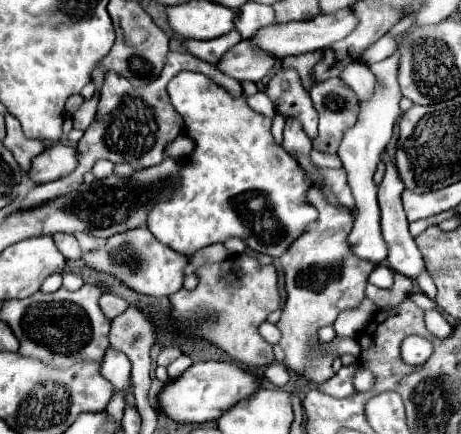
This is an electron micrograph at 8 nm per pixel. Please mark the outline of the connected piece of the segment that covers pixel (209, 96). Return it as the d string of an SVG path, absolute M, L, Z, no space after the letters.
M179 72L167 84L171 104L185 120L185 130L195 142L195 150L185 158L185 166L179 170L177 190L171 198L153 204L147 216L147 228L151 234L171 250L191 256L197 250L225 242L227 238L241 238L251 250L281 258L289 246L307 230L311 222L317 220L315 206L309 204L309 180L301 166L275 144L271 134L271 118L255 114L245 96L231 96L225 88L217 86L211 78L195 72Z

